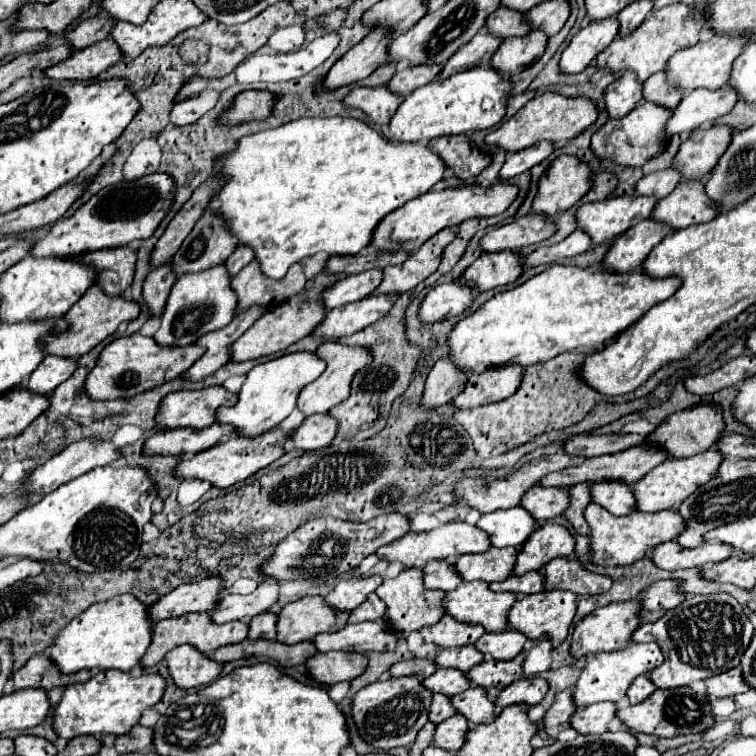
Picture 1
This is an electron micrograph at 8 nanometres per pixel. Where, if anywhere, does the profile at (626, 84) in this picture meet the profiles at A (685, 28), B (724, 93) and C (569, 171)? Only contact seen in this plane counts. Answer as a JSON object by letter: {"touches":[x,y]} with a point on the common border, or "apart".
{"A":{"touches":[633,73]},"B":"apart","C":"apart"}

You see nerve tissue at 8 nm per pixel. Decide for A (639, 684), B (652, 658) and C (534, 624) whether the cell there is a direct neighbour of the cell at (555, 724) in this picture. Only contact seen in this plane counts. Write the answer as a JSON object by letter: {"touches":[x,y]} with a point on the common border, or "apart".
{"A":"apart","B":{"touches":[573,699]},"C":"apart"}

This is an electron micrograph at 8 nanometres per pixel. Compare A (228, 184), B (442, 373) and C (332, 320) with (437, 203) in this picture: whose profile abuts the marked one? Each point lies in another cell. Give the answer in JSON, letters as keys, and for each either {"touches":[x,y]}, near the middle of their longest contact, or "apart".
{"A":{"touches":[406,203]},"B":"apart","C":"apart"}

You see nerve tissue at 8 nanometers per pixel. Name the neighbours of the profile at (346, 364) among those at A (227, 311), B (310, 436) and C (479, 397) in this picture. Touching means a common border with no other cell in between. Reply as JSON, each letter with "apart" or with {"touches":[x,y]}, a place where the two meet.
{"A":"apart","B":{"touches":[317,413]},"C":"apart"}

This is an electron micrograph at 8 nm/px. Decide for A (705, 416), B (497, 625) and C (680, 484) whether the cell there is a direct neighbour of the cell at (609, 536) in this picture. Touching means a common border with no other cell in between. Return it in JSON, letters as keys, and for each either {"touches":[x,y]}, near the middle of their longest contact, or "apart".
{"A":"apart","B":"apart","C":{"touches":[657,511]}}

